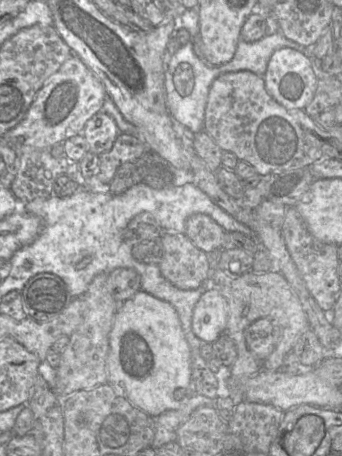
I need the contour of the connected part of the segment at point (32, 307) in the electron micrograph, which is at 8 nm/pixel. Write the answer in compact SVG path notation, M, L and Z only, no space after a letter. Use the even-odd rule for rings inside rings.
M39 273L20 291L27 317L48 322L61 315L74 299L65 282L52 273Z

